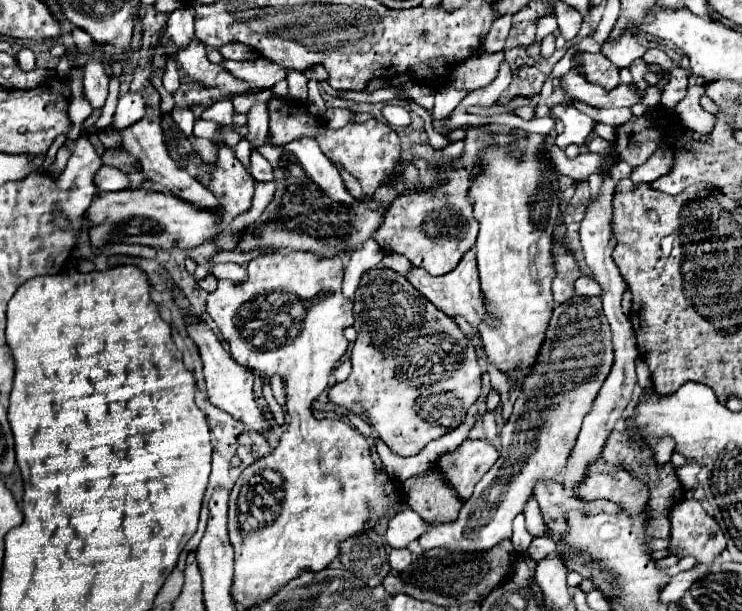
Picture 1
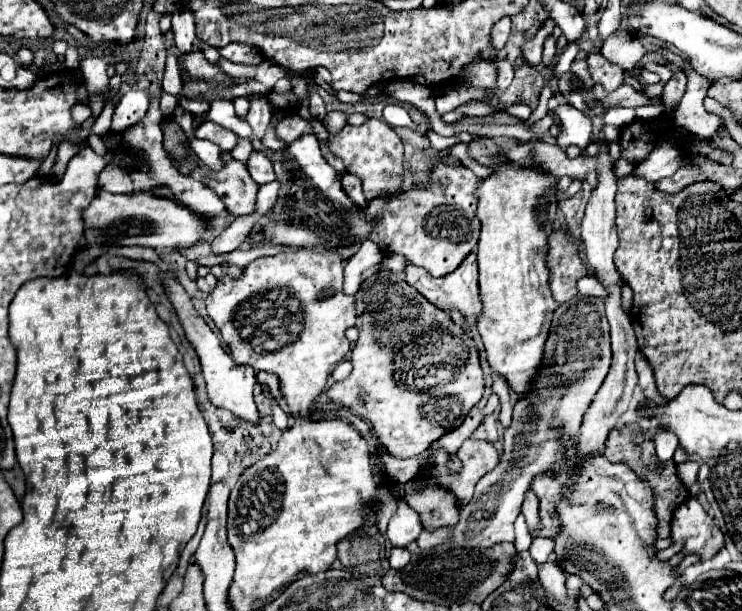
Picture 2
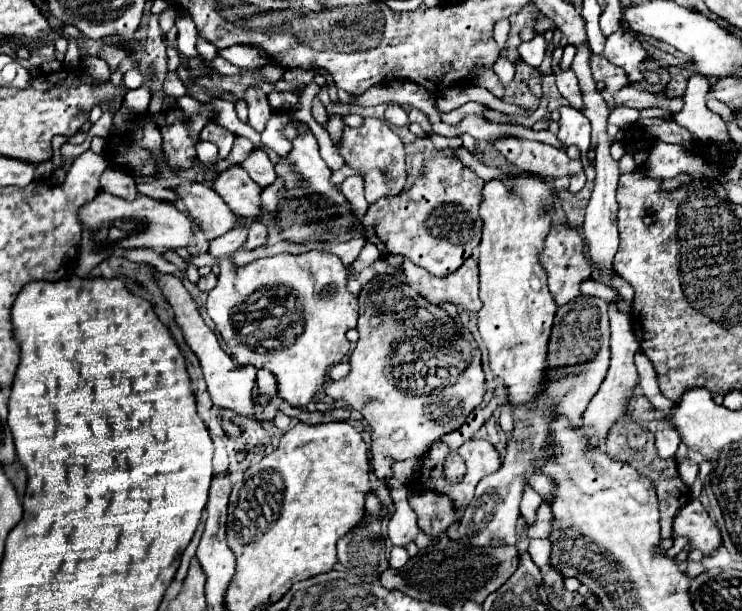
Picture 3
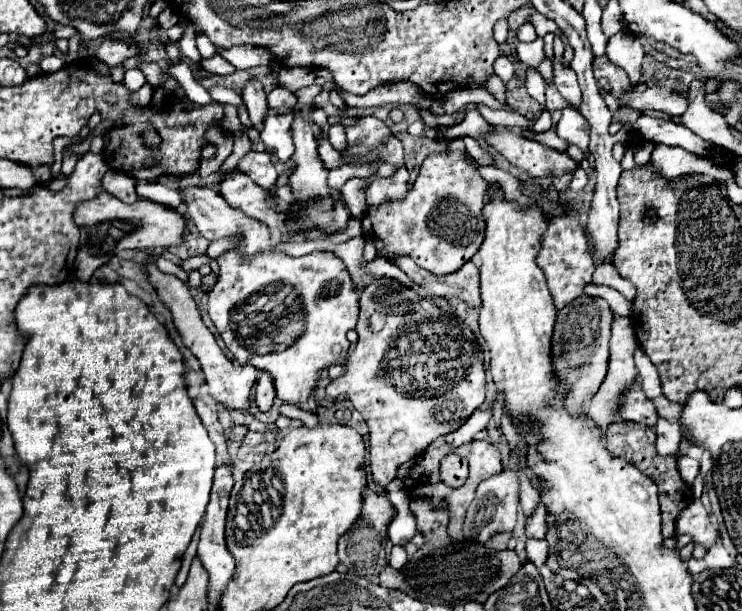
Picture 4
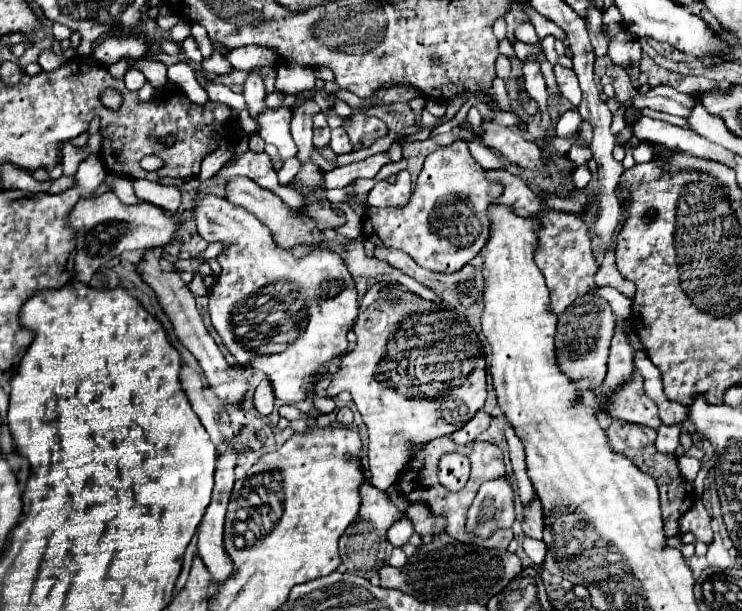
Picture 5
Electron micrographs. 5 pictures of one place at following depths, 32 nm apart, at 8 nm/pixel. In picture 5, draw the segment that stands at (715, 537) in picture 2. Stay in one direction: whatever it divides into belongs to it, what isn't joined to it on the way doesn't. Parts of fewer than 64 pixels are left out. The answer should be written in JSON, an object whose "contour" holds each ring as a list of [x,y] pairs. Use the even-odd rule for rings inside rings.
{"contour":[[[696,500],[690,510],[686,510],[680,518],[680,534],[692,532],[698,542],[712,544],[714,542],[714,530],[710,524],[710,514],[702,506],[702,500]]]}

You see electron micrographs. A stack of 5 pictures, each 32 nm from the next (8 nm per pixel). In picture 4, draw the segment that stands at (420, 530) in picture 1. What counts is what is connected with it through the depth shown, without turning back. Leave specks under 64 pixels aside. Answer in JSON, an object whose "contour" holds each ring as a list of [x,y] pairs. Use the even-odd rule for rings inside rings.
{"contour":[[[398,478],[388,482],[386,492],[388,492],[388,498],[390,498],[392,506],[396,508],[396,514],[394,514],[392,522],[388,524],[388,538],[392,540],[392,544],[404,546],[418,532],[416,530],[416,518],[412,518],[414,514],[412,514],[412,510],[408,506],[410,498],[408,498],[408,494],[400,492],[400,480]]]}

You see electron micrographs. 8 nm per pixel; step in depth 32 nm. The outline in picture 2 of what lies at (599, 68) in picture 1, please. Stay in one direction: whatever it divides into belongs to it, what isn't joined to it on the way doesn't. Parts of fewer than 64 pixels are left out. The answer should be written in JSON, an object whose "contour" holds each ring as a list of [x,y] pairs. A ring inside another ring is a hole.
{"contour":[[[588,54],[586,58],[588,62],[588,70],[590,70],[590,78],[596,82],[596,84],[601,84],[605,90],[610,90],[613,92],[619,86],[622,85],[622,68],[608,62],[602,54]]]}

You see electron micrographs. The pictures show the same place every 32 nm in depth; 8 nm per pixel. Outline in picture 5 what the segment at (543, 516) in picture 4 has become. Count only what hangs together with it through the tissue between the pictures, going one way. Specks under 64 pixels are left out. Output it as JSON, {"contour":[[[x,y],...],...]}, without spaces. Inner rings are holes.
{"contour":[[[534,500],[532,508],[524,510],[524,534],[536,540],[542,540],[542,532],[544,532],[544,510],[542,504],[538,500]]]}

